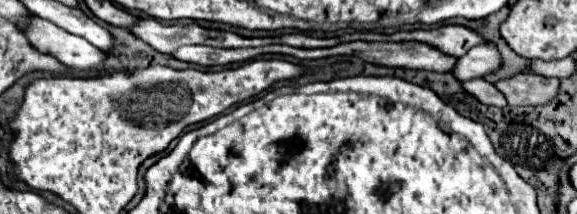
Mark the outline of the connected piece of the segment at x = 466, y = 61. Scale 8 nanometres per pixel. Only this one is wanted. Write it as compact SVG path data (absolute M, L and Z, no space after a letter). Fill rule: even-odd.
M485 42L471 48L465 56L457 58L457 64L451 74L463 82L463 80L473 80L473 78L483 78L485 74L497 70L499 66L501 66L501 60L499 60L499 52L495 44Z

